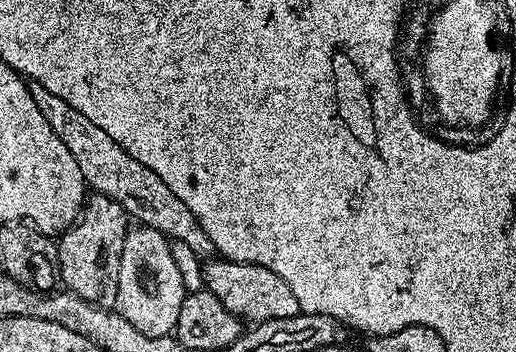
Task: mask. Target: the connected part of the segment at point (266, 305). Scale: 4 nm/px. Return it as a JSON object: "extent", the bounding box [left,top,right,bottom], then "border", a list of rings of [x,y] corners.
{"extent":[203,257,302,325],"border":[[[213,257],[204,264],[203,270],[204,290],[210,291],[215,297],[219,297],[219,301],[223,301],[223,305],[227,310],[235,313],[237,318],[246,324],[256,325],[302,314],[299,300],[295,297],[295,293],[291,293],[290,287],[287,286],[287,281],[283,281],[283,277],[279,277],[279,273],[271,273],[271,269],[263,269],[263,265],[231,263],[224,257]]]}

